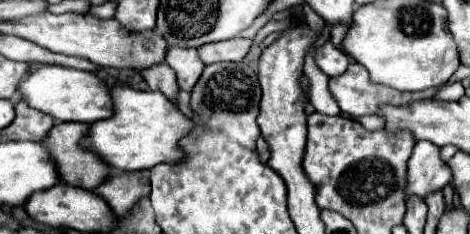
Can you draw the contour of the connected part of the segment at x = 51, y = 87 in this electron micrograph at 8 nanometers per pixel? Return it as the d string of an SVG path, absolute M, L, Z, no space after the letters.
M42 64L30 72L26 80L18 84L18 92L24 102L34 110L40 110L52 116L56 122L96 122L112 116L112 98L108 94L108 86L94 72L82 72L64 66Z

